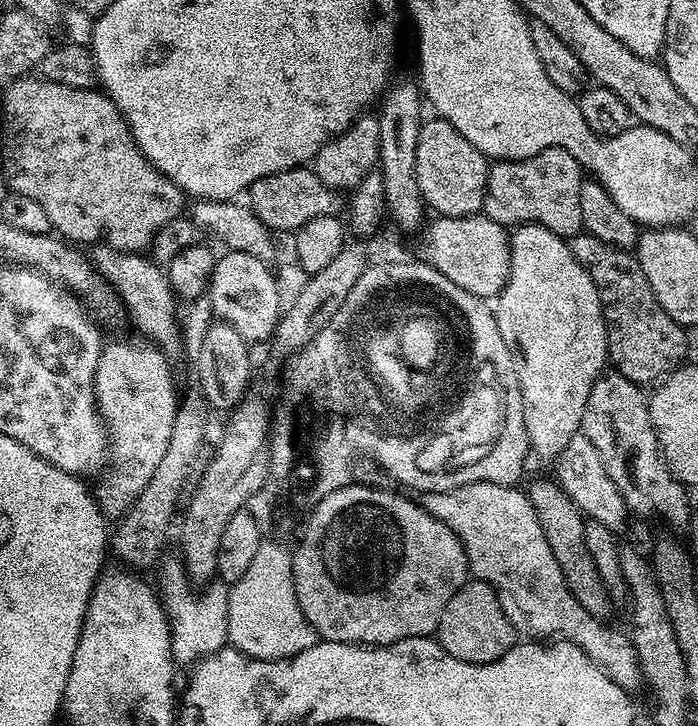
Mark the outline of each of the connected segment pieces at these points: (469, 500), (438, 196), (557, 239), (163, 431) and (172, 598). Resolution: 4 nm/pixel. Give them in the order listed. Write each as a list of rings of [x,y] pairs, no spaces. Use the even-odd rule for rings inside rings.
[[[479,480],[453,487],[446,493],[421,492],[418,502],[431,516],[454,530],[464,547],[469,573],[501,593],[508,592],[513,606],[534,631],[541,632],[544,638],[570,641],[581,648],[590,662],[614,678],[618,686],[636,694],[646,677],[631,635],[611,628],[607,619],[590,614],[590,610],[570,594],[558,558],[554,558],[542,526],[538,526],[538,514],[534,514],[534,506],[530,506],[528,493],[518,489],[510,484]]]
[[[425,119],[418,134],[416,181],[425,205],[441,216],[474,216],[483,209],[489,157],[478,149],[449,120]]]
[[[537,224],[519,225],[508,241],[508,281],[495,297],[498,334],[516,359],[516,373],[522,394],[522,418],[526,422],[528,447],[533,457],[551,465],[562,454],[566,442],[580,432],[582,414],[594,382],[605,371],[608,358],[608,326],[598,290],[586,270],[574,258],[565,237]]]
[[[124,340],[117,344],[105,343],[100,349],[100,361],[92,383],[96,394],[96,408],[108,427],[108,459],[106,467],[95,481],[97,484],[96,488],[94,484],[94,495],[100,511],[108,518],[120,518],[124,515],[142,490],[146,489],[146,484],[165,457],[171,431],[174,429],[178,388],[176,392],[176,384],[172,381],[172,368],[168,365],[169,357],[151,342],[140,343],[144,344],[127,344]]]
[[[179,559],[168,560],[160,568],[158,595],[168,613],[172,630],[172,658],[177,665],[195,665],[228,644],[228,588],[212,582],[205,592],[195,592],[193,581]]]

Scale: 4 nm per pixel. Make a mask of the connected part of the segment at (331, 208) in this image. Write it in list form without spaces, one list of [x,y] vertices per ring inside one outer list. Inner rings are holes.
[[[308,166],[287,168],[262,176],[246,189],[248,207],[273,233],[295,232],[303,224],[310,222],[310,218],[340,216],[346,208],[345,197],[343,200],[340,196],[343,195],[337,189],[326,186],[326,182],[322,182],[322,178],[318,178]]]

